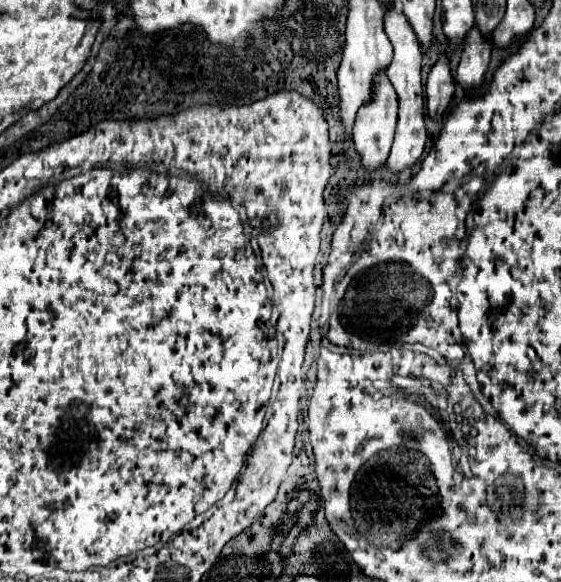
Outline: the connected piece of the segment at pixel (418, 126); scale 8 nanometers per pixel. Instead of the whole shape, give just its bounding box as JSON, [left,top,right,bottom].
[385,4,427,172]

